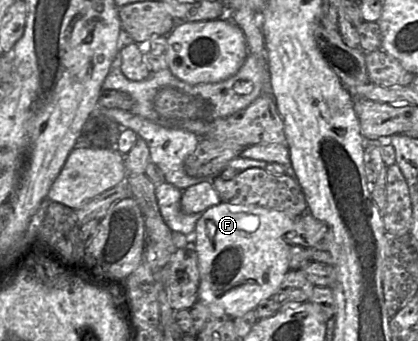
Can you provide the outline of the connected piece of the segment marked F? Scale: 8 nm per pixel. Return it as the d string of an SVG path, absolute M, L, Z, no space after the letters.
M224 203L203 212L194 232L200 275L198 301L208 306L213 313L234 319L254 310L260 302L272 299L290 270L289 250L295 245L286 242L286 234L292 230L296 219L274 209Z

